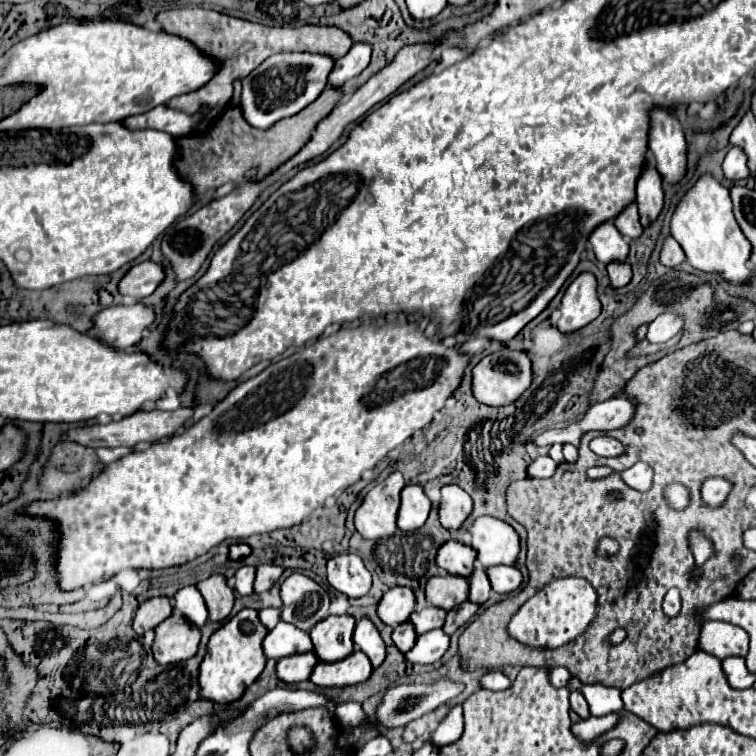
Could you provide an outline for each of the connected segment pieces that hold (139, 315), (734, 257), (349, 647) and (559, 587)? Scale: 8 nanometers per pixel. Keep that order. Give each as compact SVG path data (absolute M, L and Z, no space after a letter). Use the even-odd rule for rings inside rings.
M144 304L104 308L92 318L94 330L98 330L96 338L106 346L114 346L116 350L128 350L136 346L142 330L148 328L152 320L154 310Z
M702 174L676 204L670 220L670 234L678 240L686 260L694 268L702 272L716 272L734 284L746 284L750 280L750 242L734 220L728 190L712 174Z
M348 614L328 616L322 622L318 622L310 632L314 654L318 656L318 660L338 662L348 658L348 654L354 652L352 632L354 632L354 618Z
M560 578L544 586L538 594L534 594L510 620L508 632L516 640L528 646L546 646L558 648L574 638L578 638L586 626L592 622L596 612L596 590L584 578Z

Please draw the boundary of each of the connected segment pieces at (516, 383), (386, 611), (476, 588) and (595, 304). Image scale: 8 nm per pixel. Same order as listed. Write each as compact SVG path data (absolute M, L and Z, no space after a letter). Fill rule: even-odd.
M508 348L484 356L472 370L472 394L478 402L488 406L504 406L514 402L530 386L530 382L532 382L530 358L526 356L526 352L516 352Z
M396 586L396 588L390 588L382 596L382 600L378 602L376 614L384 624L396 628L398 624L402 624L410 618L414 606L416 606L414 592L406 586Z
M478 566L474 570L474 574L468 578L468 584L470 584L470 592L468 592L468 600L474 602L474 604L484 604L488 598L490 598L490 580L486 576L486 570L482 566Z
M582 272L572 280L560 304L562 312L558 320L560 332L580 330L600 314L600 300L596 288L598 288L596 276L590 272Z

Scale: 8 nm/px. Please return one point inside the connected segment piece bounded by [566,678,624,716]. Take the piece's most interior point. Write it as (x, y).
(602, 700)

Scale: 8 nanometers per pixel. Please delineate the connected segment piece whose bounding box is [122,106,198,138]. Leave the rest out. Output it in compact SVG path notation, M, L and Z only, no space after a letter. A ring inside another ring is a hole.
M158 106L146 114L138 114L138 116L130 116L126 120L122 120L122 124L134 128L134 130L144 130L144 128L152 128L152 130L165 131L175 138L192 134L192 130L196 128L196 116L188 116L185 112L168 108L168 106Z

